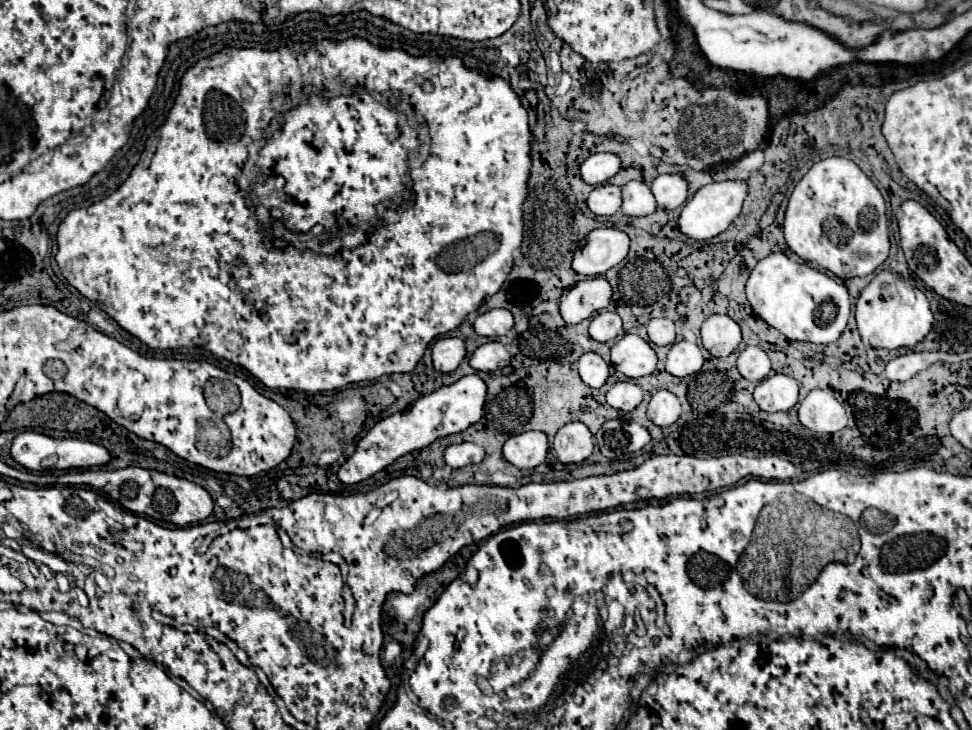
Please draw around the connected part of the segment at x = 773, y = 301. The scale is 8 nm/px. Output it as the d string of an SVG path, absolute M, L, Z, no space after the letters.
M771 253L761 259L747 279L747 299L757 315L787 339L809 343L835 343L849 321L849 291L841 281L791 261L783 253Z

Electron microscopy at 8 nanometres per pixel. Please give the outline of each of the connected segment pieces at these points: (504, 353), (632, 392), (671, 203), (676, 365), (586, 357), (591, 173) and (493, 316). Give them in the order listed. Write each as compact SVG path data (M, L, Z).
M489 341L485 345L481 345L469 359L469 365L477 371L499 371L503 367L507 367L511 363L511 353L507 351L507 347L499 341Z
M619 381L607 391L607 403L619 411L633 411L643 401L643 389L633 381Z
M669 173L669 175L659 175L651 183L651 191L657 199L659 209L671 211L681 207L687 197L689 197L689 181L681 173Z
M683 339L683 341L673 343L673 347L669 349L665 371L675 377L687 377L687 375L697 373L701 365L703 365L703 357L697 343Z
M583 353L577 361L579 375L589 387L601 387L609 375L607 363L597 353Z
M593 153L581 165L581 177L589 185L603 185L621 169L621 159L615 153Z
M493 309L479 315L473 323L477 335L497 339L503 337L509 329L513 329L513 313L507 309Z

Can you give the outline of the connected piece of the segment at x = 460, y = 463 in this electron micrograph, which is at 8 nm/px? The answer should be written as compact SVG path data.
M459 443L459 445L447 447L447 451L445 451L445 463L451 469L481 463L483 457L485 457L485 449L477 443Z

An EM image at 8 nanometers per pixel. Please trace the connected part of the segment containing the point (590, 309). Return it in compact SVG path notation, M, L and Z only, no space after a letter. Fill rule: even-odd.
M603 277L583 279L561 295L561 315L567 323L581 323L611 303L613 287Z

